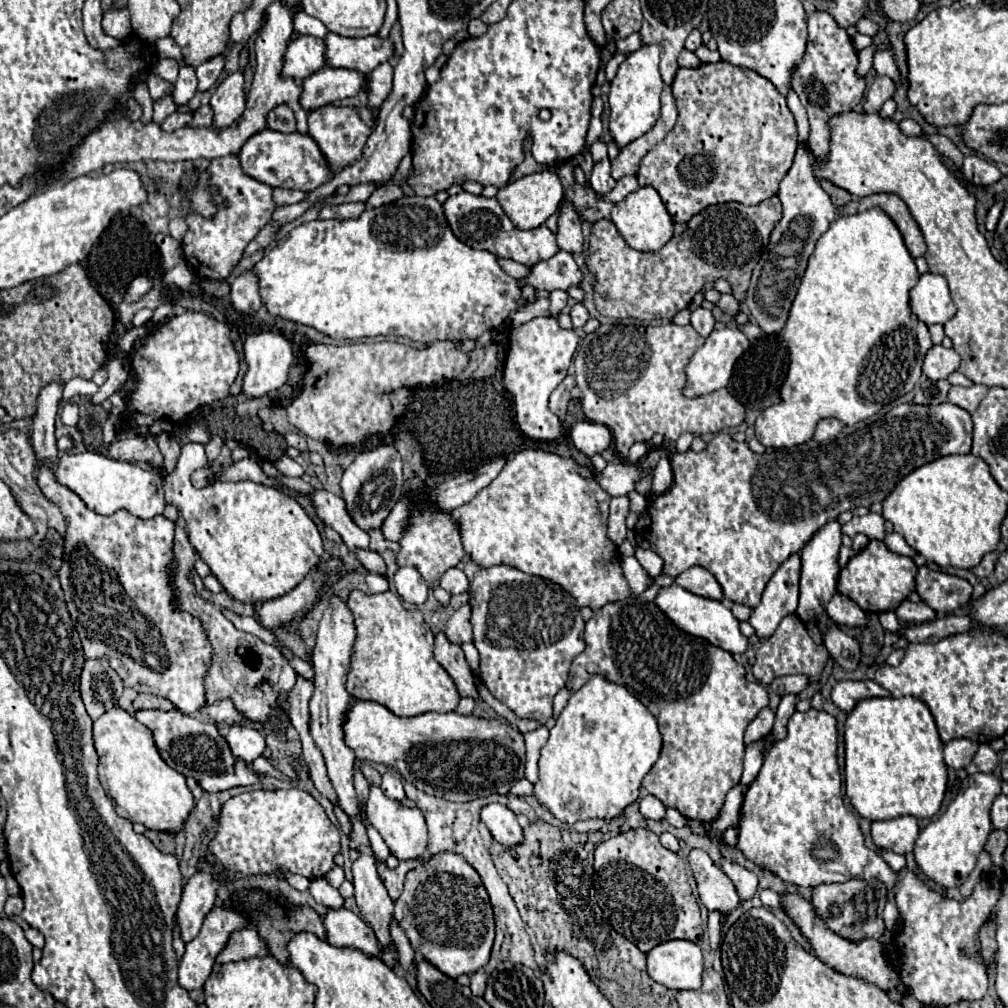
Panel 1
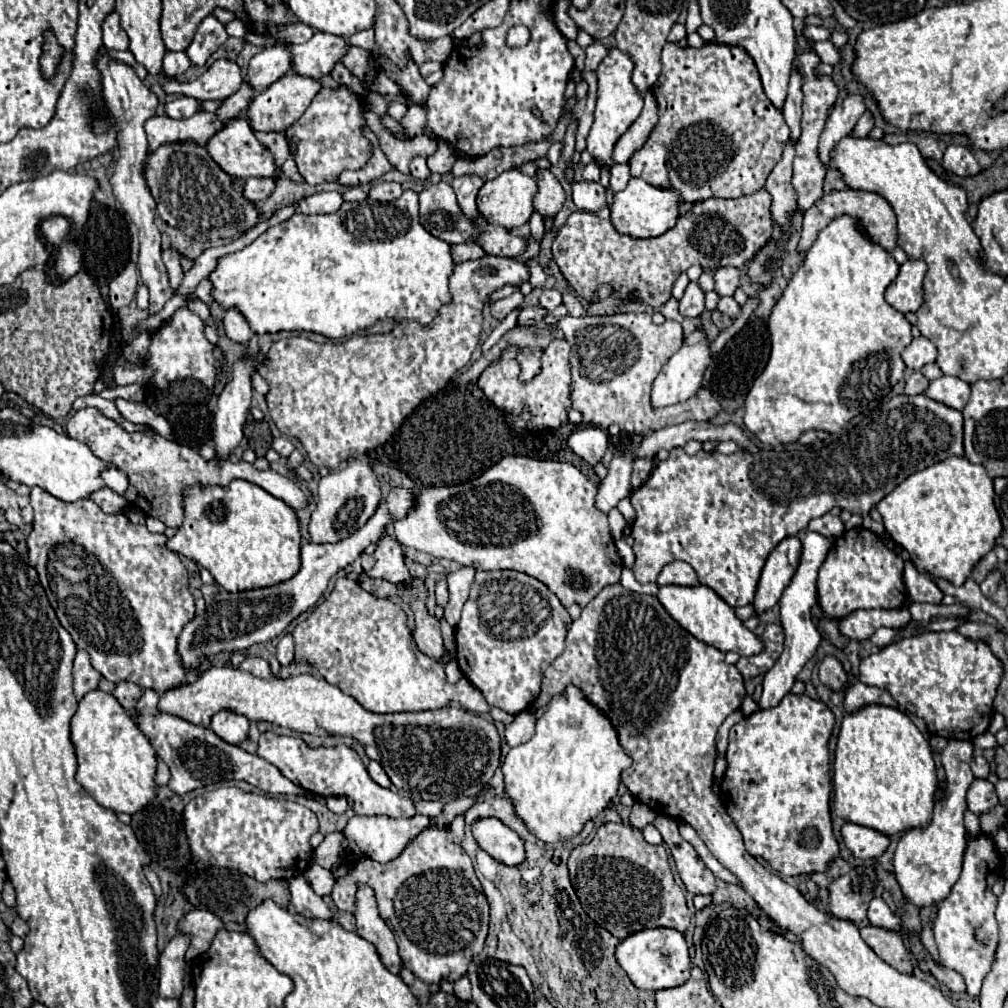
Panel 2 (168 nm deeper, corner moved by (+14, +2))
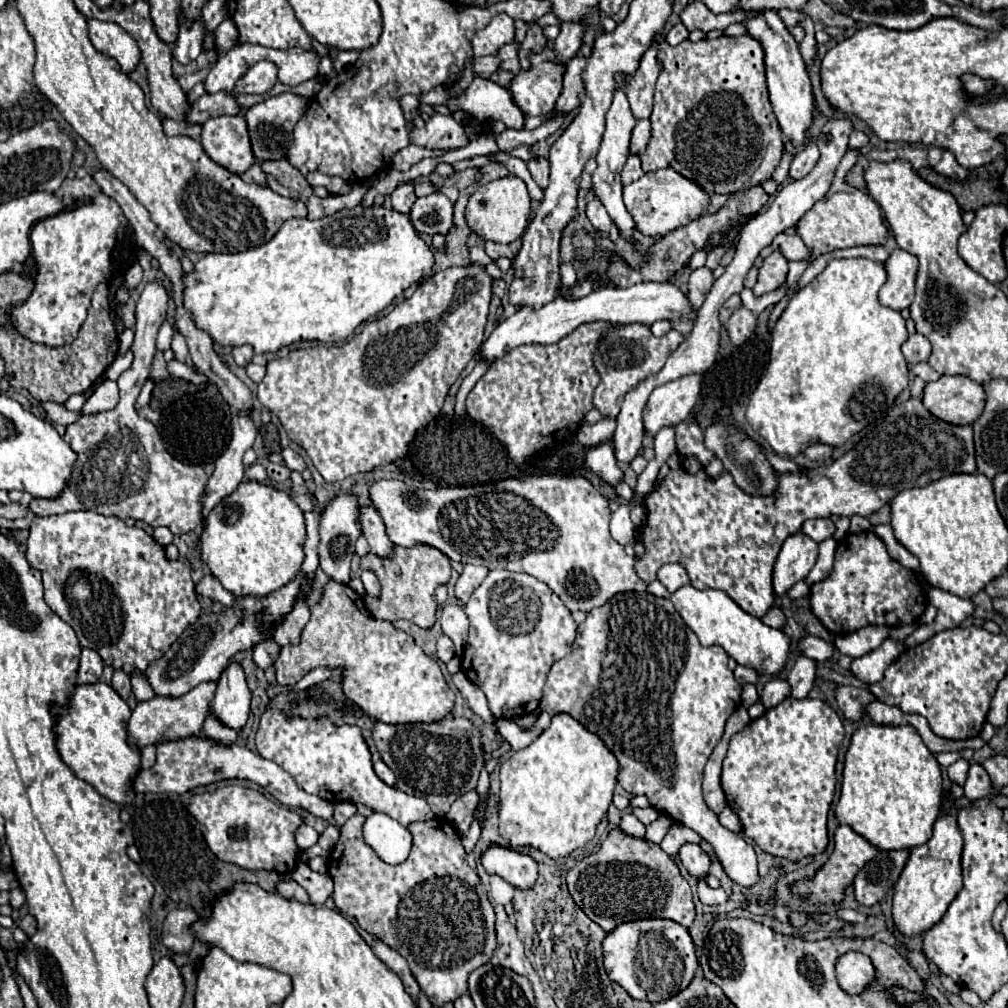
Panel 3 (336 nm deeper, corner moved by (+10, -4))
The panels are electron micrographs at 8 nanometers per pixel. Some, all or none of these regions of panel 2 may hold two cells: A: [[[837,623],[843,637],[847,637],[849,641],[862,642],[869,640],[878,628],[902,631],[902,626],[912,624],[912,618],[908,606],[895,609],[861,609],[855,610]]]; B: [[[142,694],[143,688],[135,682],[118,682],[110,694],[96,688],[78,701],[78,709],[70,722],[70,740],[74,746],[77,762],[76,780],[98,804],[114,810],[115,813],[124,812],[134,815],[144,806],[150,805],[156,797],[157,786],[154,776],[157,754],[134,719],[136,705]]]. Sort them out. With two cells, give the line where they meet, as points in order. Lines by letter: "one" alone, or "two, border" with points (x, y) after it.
A: one
B: two, border (111, 694), (122, 706), (133, 716)

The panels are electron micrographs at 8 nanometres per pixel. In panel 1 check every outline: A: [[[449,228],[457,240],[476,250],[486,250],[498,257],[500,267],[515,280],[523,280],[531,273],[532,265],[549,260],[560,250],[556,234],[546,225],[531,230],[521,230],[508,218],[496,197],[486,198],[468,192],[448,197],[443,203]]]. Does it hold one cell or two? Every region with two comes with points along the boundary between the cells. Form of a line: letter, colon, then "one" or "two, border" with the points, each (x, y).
A: two, border (498, 258), (513, 259), (530, 267)

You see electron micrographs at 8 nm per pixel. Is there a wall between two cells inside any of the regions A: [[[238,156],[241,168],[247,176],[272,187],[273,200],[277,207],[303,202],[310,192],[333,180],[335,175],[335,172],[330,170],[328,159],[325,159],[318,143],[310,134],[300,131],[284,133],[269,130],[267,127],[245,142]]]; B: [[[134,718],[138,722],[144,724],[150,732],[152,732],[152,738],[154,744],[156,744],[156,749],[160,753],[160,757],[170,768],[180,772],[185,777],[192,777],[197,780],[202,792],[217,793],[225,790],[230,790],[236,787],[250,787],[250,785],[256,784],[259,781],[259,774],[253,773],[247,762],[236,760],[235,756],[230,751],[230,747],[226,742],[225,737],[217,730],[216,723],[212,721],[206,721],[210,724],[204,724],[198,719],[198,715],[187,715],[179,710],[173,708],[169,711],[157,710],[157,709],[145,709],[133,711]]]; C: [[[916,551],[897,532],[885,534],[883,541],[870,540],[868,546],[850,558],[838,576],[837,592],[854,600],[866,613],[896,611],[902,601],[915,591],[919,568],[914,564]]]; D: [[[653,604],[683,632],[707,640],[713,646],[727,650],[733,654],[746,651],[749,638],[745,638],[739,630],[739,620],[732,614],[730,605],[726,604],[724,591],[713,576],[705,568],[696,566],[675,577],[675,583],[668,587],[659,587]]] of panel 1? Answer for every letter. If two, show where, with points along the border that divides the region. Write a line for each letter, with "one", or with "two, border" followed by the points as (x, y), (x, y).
A: two, border (272, 188), (301, 189), (308, 193)
B: one
C: two, border (883, 541), (892, 551), (912, 558)
D: two, border (675, 583), (698, 595), (725, 602)

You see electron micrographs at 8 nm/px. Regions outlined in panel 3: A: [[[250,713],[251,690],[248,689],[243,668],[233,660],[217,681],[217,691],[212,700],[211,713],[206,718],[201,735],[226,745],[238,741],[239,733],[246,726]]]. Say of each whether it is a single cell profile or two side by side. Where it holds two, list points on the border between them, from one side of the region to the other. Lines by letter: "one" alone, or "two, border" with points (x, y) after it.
A: two, border (212, 712), (221, 723), (239, 732)

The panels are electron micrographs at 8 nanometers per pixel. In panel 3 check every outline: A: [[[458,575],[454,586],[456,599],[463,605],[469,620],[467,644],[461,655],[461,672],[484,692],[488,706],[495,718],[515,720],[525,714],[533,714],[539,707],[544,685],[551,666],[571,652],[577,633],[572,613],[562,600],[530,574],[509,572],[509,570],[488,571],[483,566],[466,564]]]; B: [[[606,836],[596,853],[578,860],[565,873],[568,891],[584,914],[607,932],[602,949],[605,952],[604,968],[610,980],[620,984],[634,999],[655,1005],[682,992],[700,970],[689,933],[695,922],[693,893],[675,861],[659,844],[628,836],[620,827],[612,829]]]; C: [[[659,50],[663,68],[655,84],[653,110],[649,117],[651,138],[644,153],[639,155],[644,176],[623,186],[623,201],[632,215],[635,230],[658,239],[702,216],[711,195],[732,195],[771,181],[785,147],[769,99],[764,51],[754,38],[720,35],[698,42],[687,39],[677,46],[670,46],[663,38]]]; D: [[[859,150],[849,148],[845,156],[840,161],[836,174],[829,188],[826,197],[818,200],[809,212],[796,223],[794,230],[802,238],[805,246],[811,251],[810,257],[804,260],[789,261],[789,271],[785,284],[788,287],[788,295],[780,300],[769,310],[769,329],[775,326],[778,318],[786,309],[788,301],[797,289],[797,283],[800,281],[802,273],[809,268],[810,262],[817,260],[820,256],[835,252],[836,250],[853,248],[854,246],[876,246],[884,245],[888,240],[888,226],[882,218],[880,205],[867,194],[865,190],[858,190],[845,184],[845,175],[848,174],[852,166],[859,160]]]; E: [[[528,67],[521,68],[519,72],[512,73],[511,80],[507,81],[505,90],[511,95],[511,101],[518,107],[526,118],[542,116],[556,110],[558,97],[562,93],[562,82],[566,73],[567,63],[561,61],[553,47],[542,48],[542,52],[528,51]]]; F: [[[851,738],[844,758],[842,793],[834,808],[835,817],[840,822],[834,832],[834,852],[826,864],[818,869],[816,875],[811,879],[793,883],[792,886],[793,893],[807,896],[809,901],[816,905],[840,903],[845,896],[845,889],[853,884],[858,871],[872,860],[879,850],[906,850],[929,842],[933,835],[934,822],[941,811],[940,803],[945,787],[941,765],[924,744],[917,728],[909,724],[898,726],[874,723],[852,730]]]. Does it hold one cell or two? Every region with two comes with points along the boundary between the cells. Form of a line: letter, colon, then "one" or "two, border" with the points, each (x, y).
A: two, border (488, 571), (475, 588), (462, 604)
B: two, border (688, 929), (671, 919), (649, 918), (625, 921), (607, 932)
C: two, border (644, 173), (670, 166), (710, 195)
D: one
E: one
F: two, border (840, 824), (846, 823), (879, 849)

